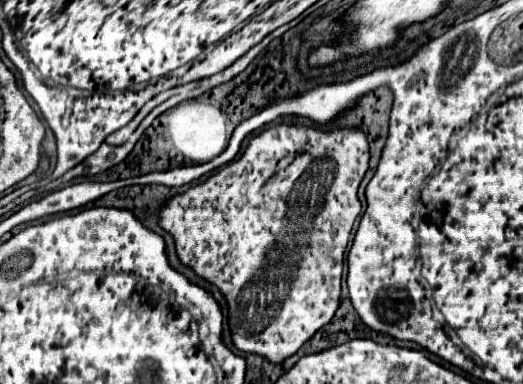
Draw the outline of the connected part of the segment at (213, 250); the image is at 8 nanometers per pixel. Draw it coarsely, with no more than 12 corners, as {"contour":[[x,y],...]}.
{"contour":[[278,124],[160,228],[282,364],[340,306],[370,150]]}

